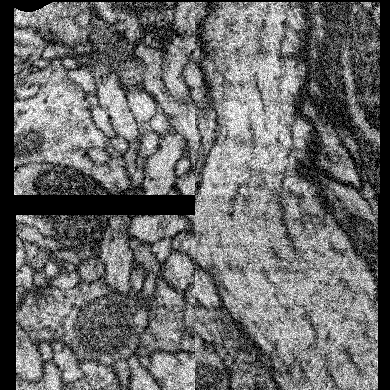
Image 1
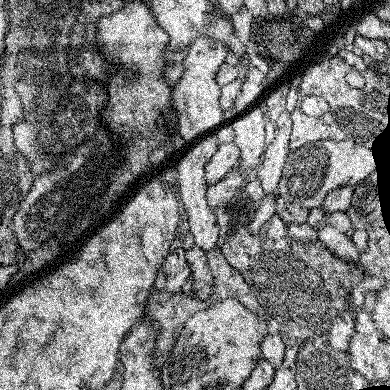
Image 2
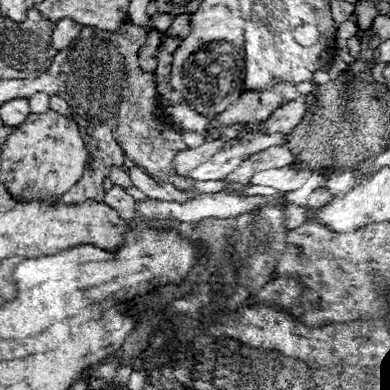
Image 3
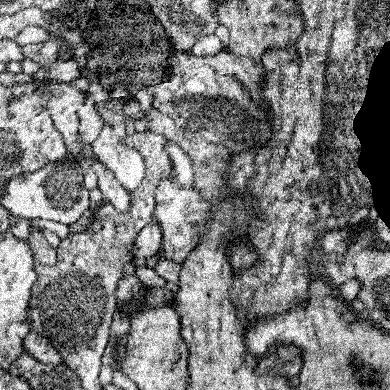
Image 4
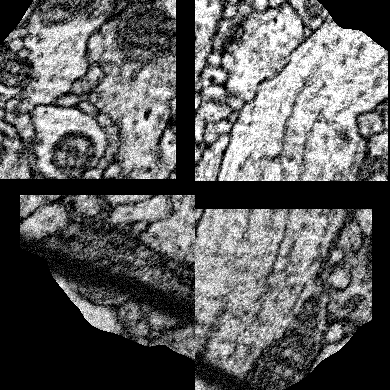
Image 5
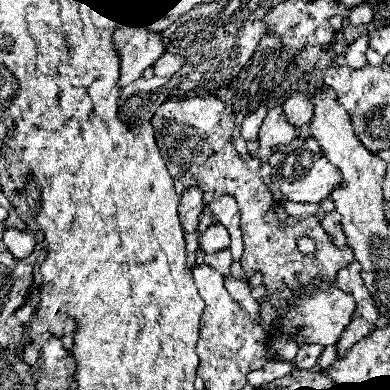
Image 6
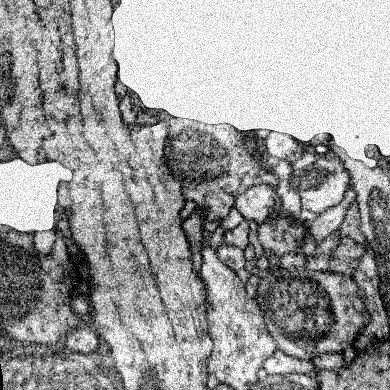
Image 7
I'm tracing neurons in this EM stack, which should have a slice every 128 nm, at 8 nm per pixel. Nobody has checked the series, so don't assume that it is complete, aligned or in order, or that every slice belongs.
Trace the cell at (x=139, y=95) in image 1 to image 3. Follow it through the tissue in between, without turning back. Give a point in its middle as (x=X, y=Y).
(x=229, y=159)

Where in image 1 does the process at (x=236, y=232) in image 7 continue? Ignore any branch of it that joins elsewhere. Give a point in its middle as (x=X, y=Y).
(x=202, y=288)

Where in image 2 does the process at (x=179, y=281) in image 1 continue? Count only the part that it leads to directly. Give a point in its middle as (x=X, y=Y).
(x=203, y=223)

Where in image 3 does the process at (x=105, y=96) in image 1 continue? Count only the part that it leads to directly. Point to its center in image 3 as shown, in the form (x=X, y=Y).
(x=286, y=117)

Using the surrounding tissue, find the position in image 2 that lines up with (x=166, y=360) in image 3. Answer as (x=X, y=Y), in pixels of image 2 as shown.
(x=38, y=215)

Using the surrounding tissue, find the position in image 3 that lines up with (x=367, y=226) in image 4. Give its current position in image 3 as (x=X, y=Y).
(x=153, y=385)

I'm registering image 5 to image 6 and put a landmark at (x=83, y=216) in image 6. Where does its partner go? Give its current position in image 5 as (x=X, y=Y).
(x=266, y=282)

